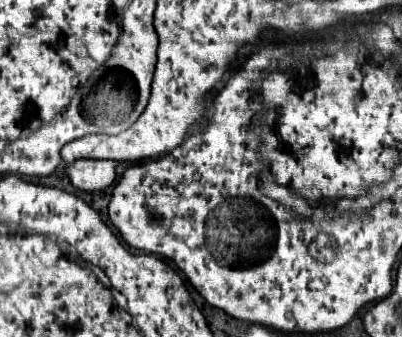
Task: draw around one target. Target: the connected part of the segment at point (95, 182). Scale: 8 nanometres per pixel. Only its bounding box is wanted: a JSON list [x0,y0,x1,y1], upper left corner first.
[66,159,116,191]

